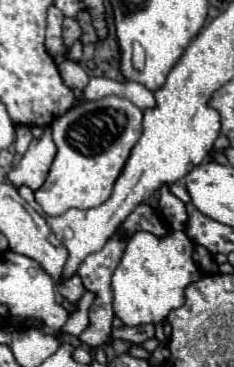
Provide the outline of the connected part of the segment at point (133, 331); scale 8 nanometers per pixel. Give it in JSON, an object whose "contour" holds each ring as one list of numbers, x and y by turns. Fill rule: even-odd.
{"contour":[[142,324,142,326,122,326,122,328,112,328,112,338,120,338,120,340,128,340,132,344,142,344,148,338,154,338,154,326,152,324]]}

